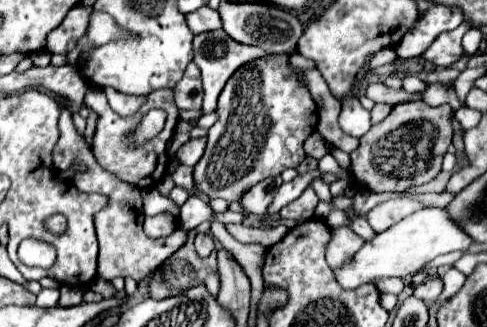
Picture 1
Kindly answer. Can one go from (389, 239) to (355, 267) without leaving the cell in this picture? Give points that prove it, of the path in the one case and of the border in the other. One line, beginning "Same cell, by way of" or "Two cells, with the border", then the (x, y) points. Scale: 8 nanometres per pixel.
Same cell, by way of (374, 255)

